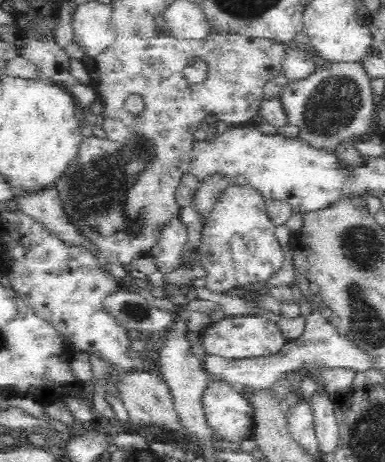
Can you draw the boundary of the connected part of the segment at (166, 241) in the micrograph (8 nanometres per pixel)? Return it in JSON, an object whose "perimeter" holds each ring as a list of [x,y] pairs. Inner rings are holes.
{"perimeter":[[[181,220],[167,226],[159,244],[149,254],[155,258],[159,271],[166,272],[165,274],[175,273],[182,268],[179,258],[187,242],[187,236],[187,225]]]}

